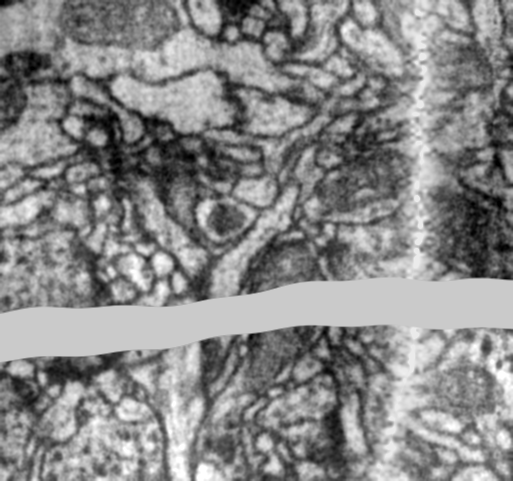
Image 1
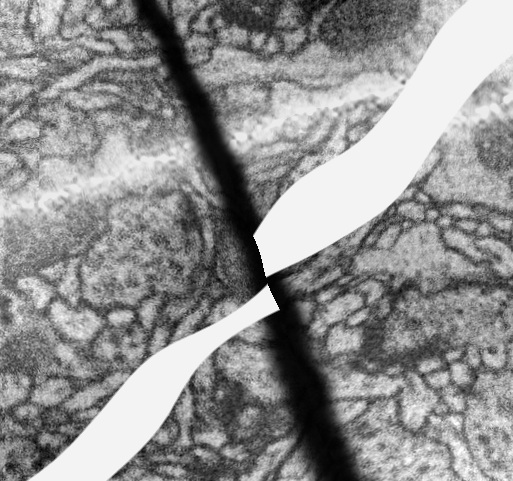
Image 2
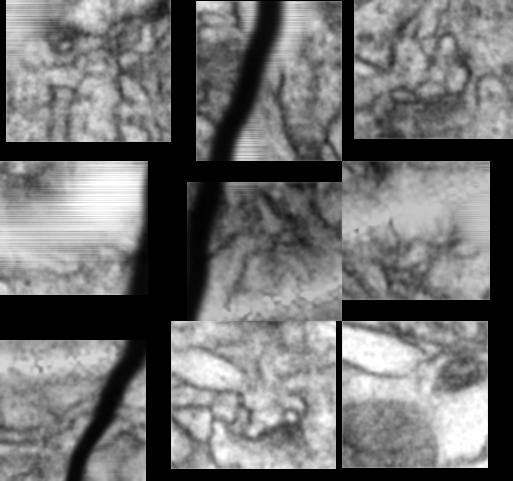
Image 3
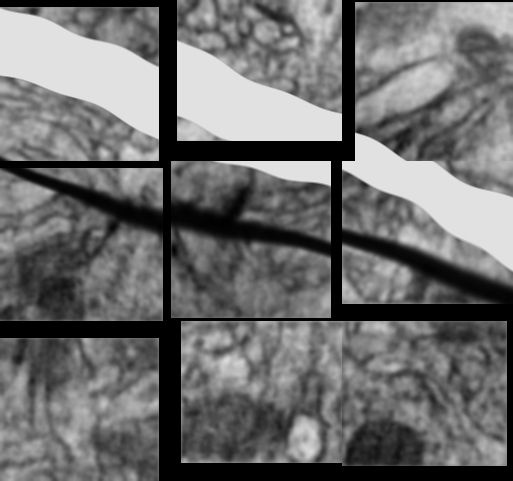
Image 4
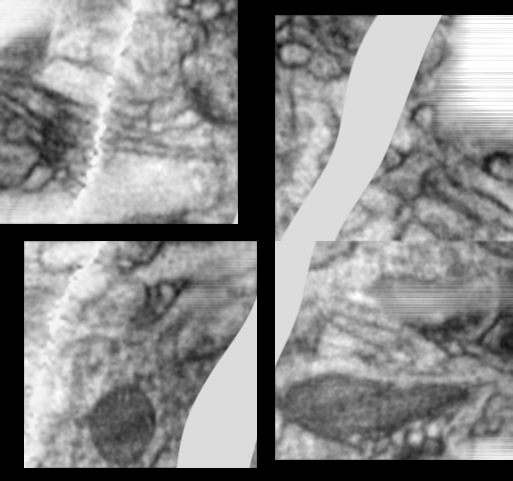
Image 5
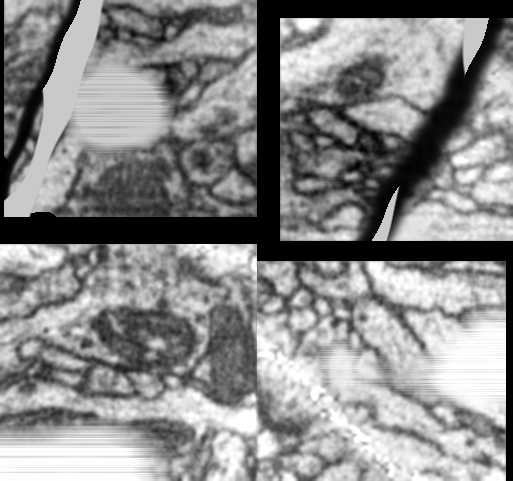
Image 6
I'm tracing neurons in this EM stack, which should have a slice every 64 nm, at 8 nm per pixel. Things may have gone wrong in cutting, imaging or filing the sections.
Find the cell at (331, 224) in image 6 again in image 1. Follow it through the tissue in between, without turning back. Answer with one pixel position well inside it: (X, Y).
(82, 171)

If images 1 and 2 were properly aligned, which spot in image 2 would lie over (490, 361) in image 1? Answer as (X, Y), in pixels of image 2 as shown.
(3, 320)

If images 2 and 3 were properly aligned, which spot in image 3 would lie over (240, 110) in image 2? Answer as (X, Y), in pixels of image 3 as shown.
(271, 343)

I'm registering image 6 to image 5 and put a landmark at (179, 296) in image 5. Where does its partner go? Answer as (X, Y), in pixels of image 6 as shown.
(200, 73)

